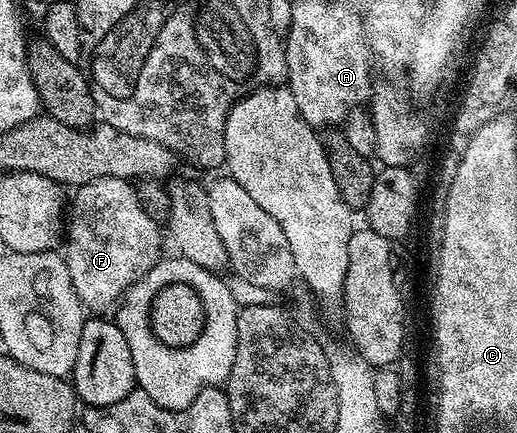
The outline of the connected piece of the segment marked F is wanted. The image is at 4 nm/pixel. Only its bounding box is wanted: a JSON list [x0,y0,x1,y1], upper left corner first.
[62,180,162,313]

